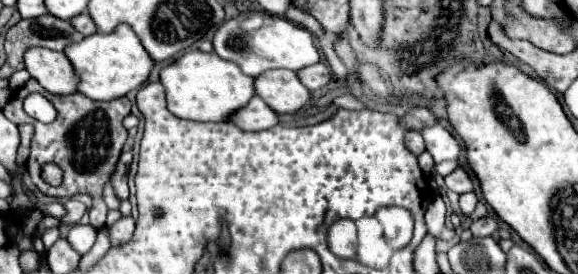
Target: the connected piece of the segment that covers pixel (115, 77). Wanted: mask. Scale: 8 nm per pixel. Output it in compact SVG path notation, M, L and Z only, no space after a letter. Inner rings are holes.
M117 25L111 33L93 33L79 43L65 47L65 55L71 61L75 75L79 79L77 91L89 99L113 101L127 95L133 89L139 89L153 67L151 57L145 53L139 37L129 25Z

